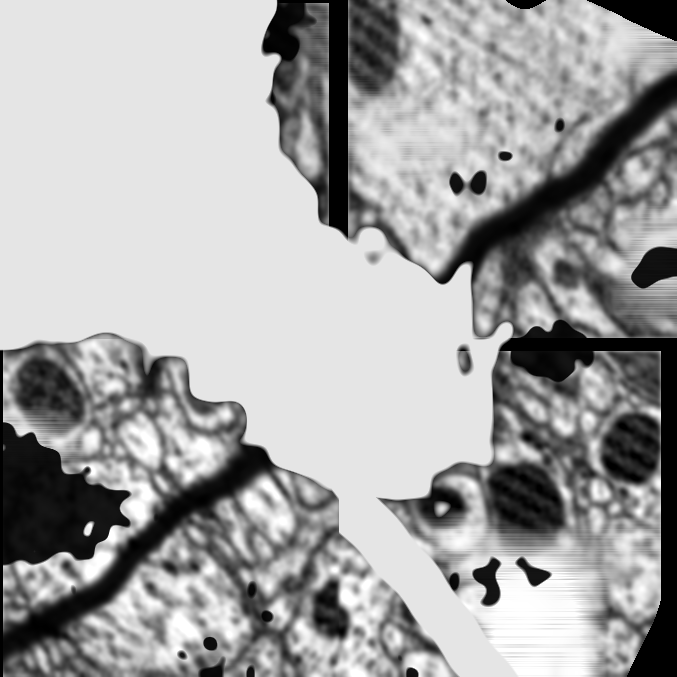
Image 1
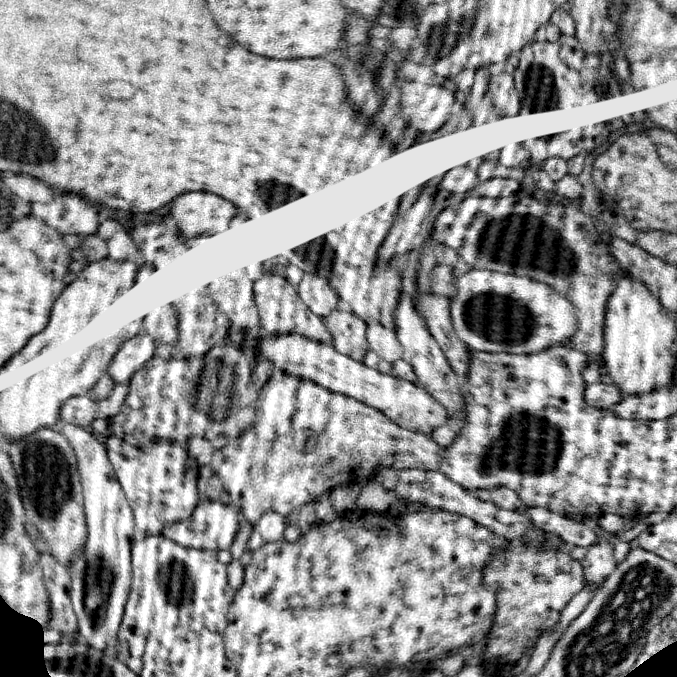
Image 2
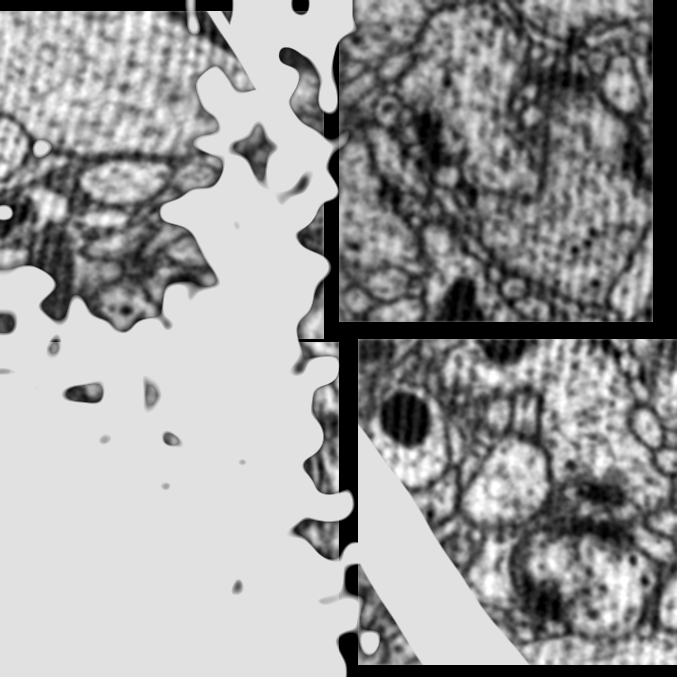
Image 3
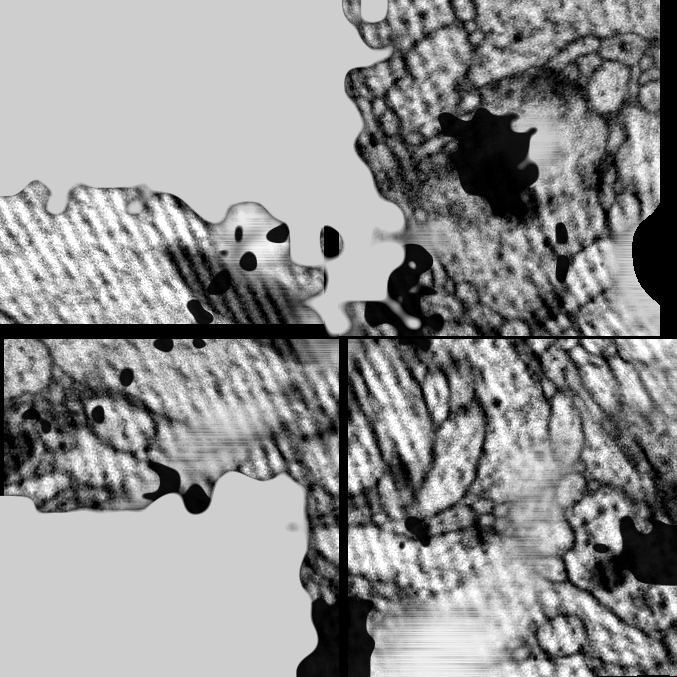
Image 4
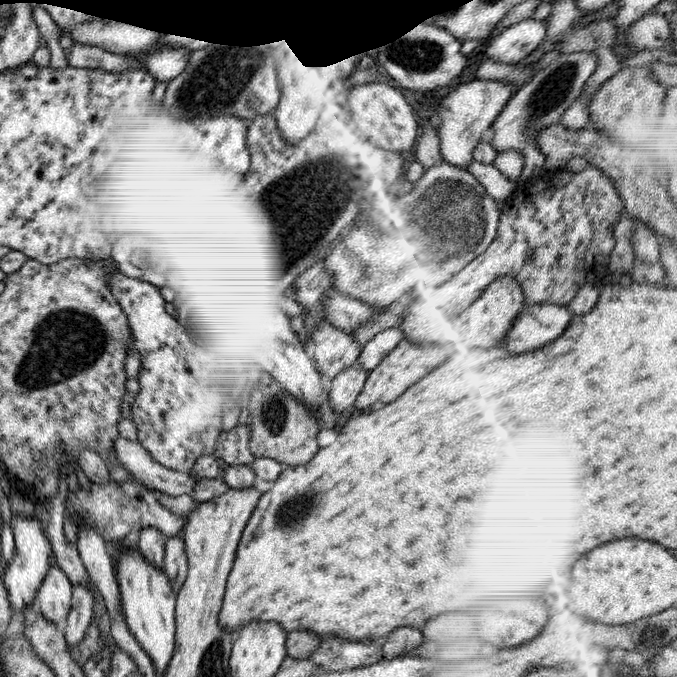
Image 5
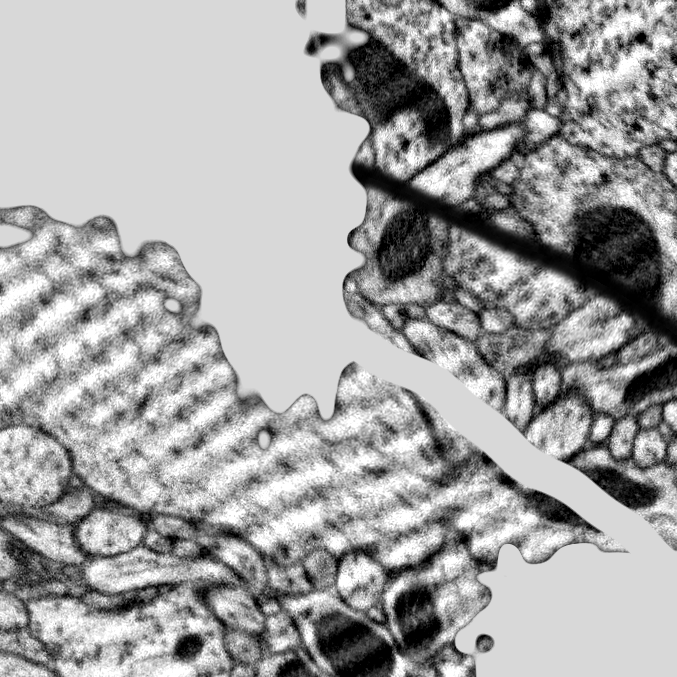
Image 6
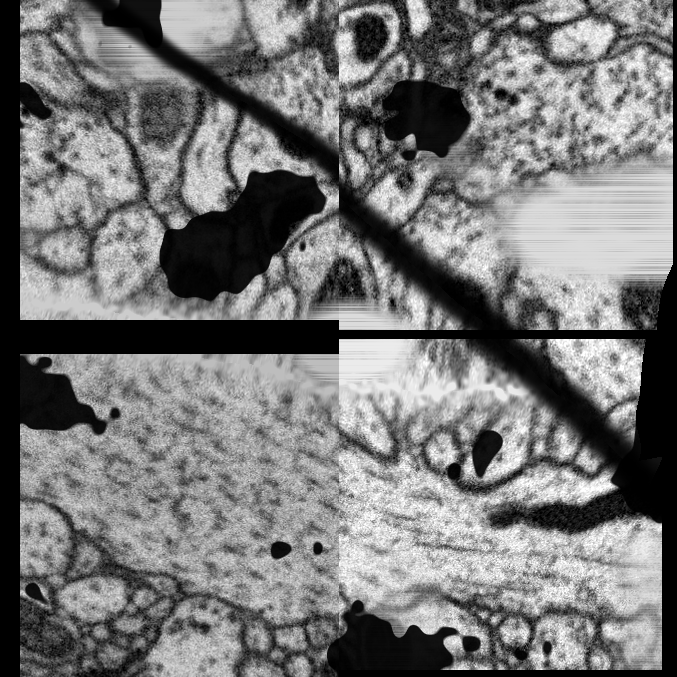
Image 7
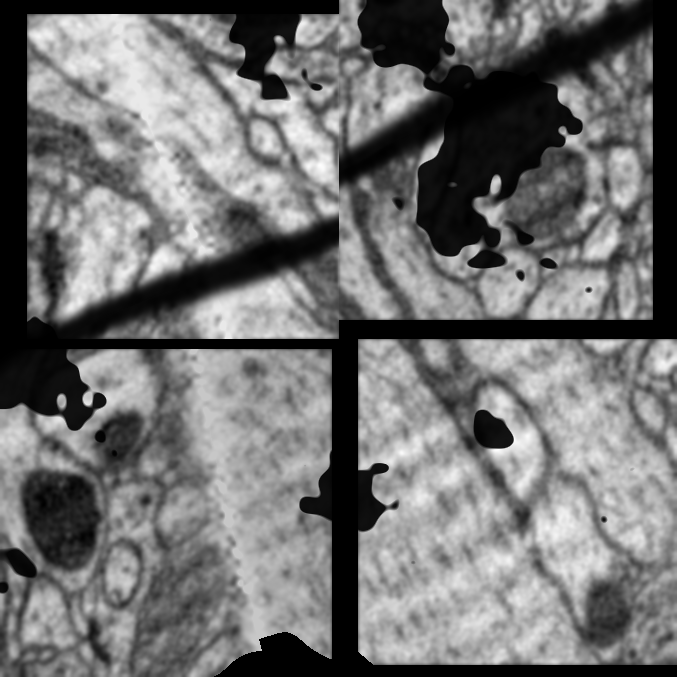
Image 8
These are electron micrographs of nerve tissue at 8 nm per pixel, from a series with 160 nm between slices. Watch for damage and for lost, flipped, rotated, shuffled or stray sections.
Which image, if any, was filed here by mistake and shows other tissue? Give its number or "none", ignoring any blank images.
8

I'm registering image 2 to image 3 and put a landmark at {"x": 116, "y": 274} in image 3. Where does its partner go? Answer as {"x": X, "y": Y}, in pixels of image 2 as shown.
{"x": 510, "y": 44}

